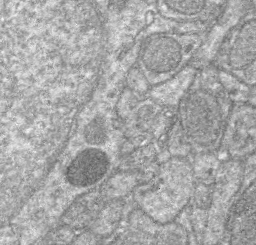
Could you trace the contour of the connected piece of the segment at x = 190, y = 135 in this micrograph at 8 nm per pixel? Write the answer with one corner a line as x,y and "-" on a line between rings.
214,64
197,69
192,84
176,108
180,126
191,146
191,155
221,152
222,137
233,103
227,97
217,72

